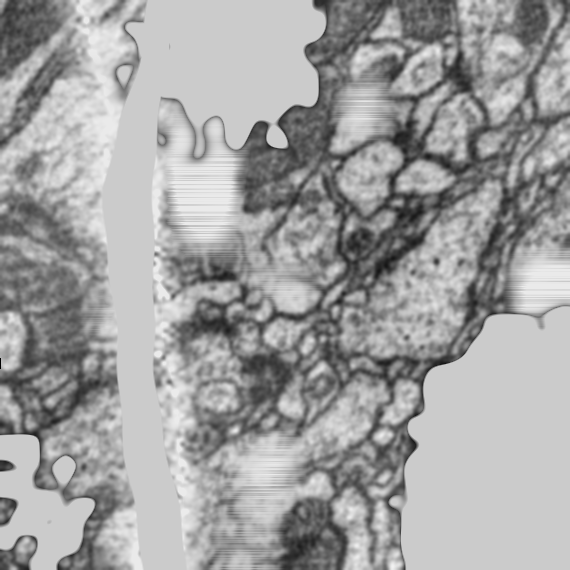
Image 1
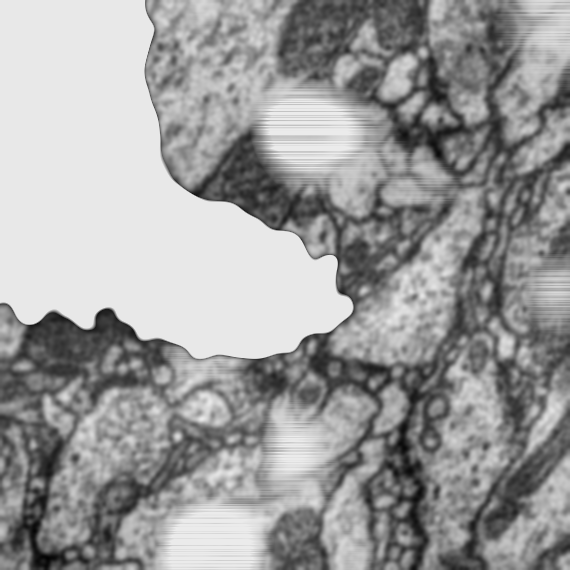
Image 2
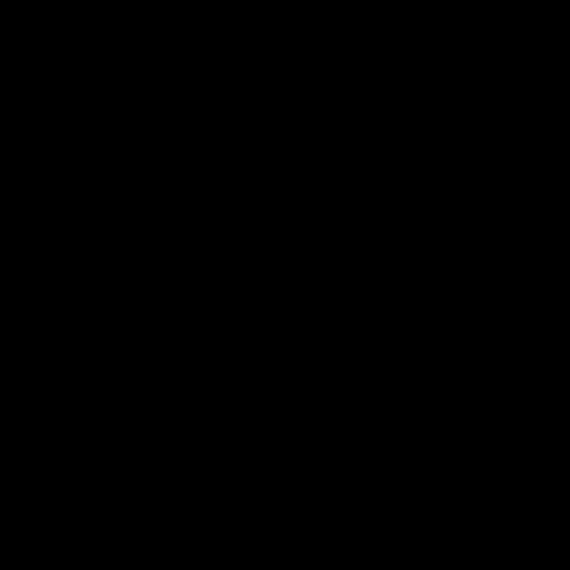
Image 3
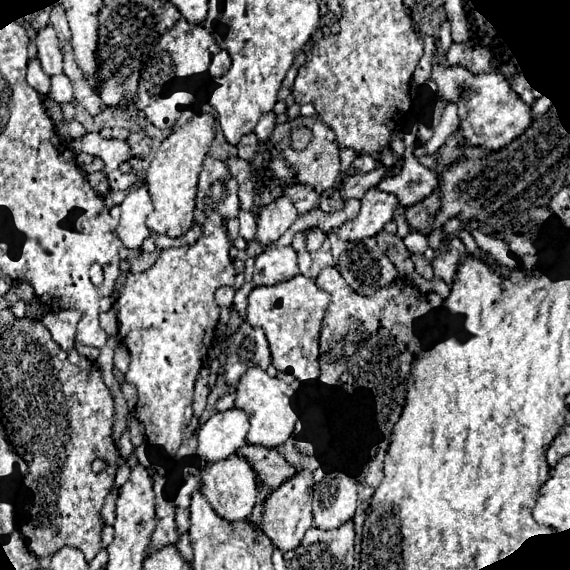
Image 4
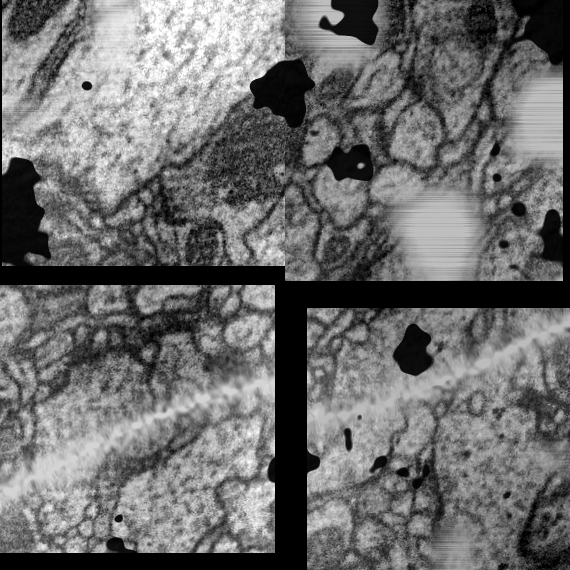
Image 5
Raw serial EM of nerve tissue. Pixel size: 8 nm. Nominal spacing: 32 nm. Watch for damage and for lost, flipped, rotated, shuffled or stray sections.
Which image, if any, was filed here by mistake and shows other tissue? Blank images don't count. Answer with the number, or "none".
none

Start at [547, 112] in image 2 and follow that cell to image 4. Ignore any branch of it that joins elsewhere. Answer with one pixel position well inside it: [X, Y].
[134, 521]

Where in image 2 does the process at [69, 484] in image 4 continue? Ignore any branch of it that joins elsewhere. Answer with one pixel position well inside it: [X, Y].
[550, 260]

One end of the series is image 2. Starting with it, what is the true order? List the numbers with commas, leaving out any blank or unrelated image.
2, 1, 5, 4

